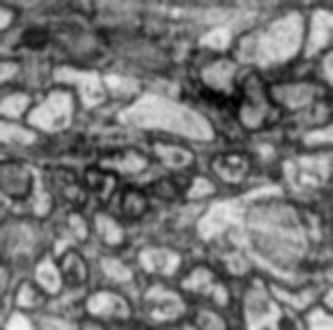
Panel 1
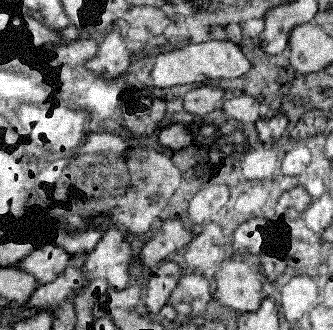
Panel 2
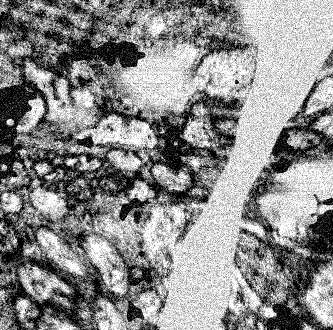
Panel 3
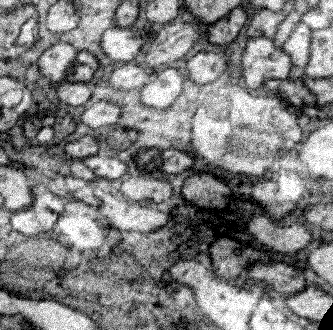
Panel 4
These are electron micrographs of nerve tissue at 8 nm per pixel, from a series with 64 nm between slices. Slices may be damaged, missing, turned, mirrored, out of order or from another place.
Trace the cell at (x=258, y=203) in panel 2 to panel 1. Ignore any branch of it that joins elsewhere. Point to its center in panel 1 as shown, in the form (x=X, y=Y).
(x=114, y=268)

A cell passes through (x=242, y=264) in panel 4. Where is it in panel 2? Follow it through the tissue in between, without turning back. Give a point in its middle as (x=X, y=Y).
(x=112, y=60)

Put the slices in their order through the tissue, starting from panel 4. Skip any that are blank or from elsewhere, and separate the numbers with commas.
4, 3, 1, 2

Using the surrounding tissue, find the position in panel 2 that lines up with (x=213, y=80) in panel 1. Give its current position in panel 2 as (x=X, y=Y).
(x=149, y=25)

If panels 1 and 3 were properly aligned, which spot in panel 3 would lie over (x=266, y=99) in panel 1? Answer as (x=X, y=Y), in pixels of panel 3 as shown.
(x=207, y=126)

